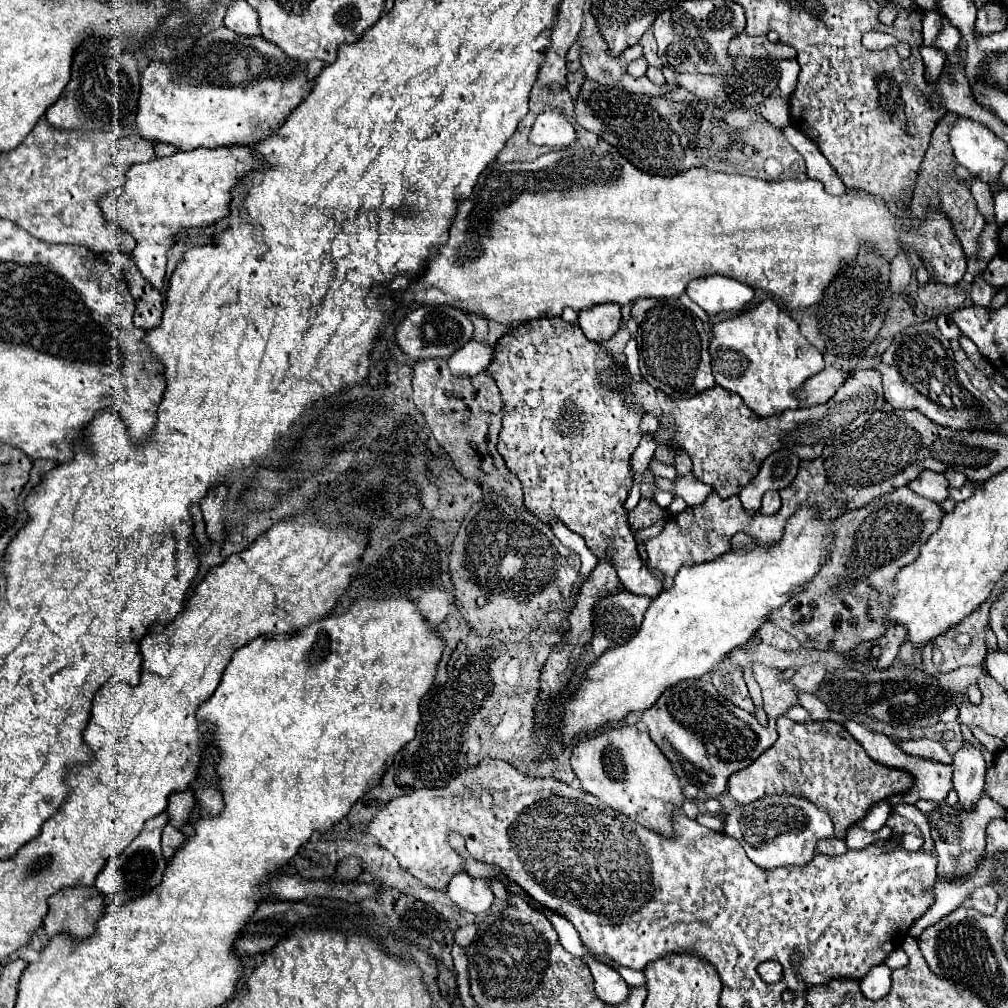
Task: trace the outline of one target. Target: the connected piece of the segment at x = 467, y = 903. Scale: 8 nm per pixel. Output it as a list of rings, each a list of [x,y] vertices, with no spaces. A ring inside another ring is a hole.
[[[457,874],[447,886],[447,896],[463,910],[471,914],[481,914],[493,904],[491,882],[499,878],[473,878],[469,874]]]

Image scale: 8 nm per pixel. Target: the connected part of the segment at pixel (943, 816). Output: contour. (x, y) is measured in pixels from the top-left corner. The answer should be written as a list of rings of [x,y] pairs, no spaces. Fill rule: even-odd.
[[[981,796],[981,800],[977,802],[977,806],[967,812],[959,806],[947,806],[941,804],[941,808],[929,816],[929,824],[931,824],[931,838],[935,842],[935,852],[939,858],[939,866],[937,872],[941,878],[945,880],[959,880],[963,876],[969,876],[979,860],[985,856],[985,828],[993,818],[1005,818],[1007,810],[993,802],[989,796]]]

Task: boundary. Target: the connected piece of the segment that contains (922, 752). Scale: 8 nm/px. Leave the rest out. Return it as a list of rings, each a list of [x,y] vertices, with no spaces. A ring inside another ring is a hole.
[[[919,738],[919,740],[901,740],[899,748],[909,754],[909,756],[917,756],[917,758],[929,758],[941,764],[951,764],[953,758],[947,754],[945,746],[941,742],[929,740],[929,738]]]

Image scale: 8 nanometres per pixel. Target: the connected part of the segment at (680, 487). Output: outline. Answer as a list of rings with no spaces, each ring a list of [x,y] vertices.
[[[687,474],[687,476],[677,476],[673,480],[673,488],[671,488],[673,496],[683,498],[689,506],[697,506],[701,502],[705,502],[705,496],[709,494],[709,486],[699,482],[695,476]]]

